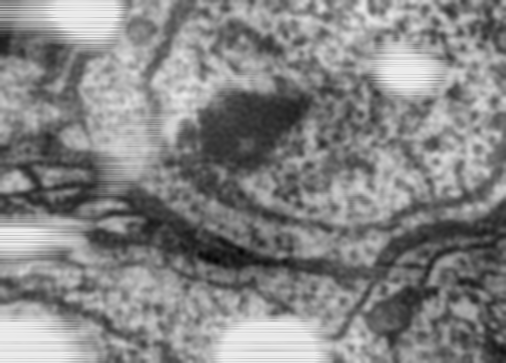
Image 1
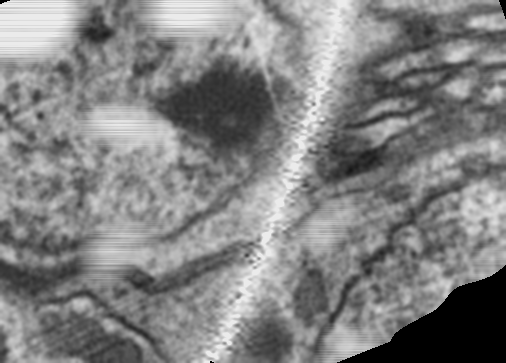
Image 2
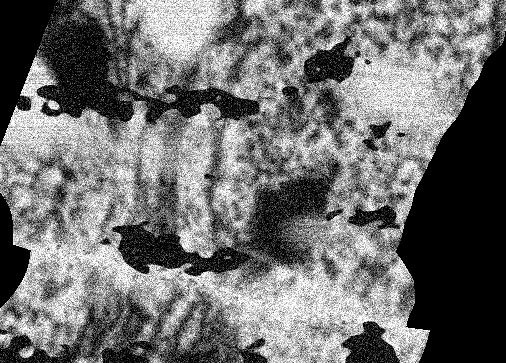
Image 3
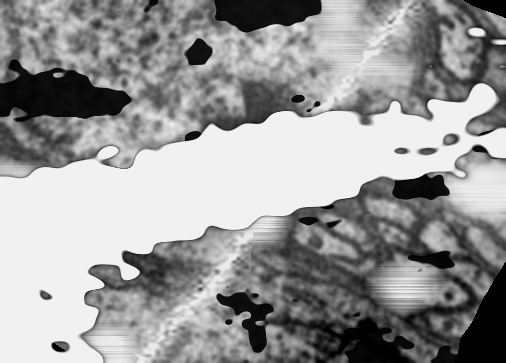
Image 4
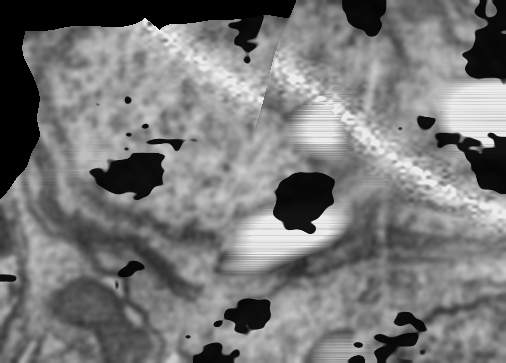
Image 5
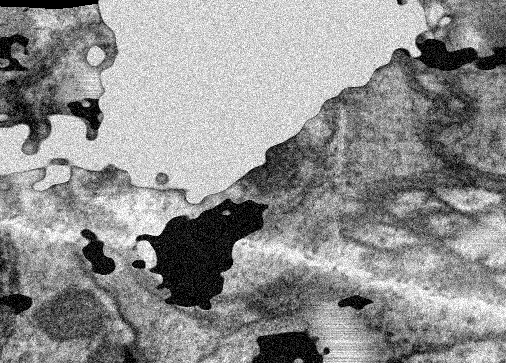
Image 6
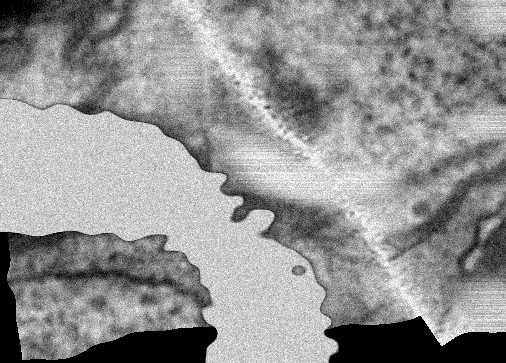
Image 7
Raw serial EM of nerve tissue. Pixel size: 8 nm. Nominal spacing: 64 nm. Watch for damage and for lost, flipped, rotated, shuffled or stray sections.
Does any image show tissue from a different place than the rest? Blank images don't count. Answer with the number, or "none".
none

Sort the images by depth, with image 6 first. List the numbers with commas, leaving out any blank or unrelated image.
6, 7, 5, 4, 2, 1, 3

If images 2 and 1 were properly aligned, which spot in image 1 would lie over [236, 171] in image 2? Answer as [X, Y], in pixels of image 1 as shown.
[258, 192]

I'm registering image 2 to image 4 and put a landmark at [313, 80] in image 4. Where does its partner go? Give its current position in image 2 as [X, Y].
[233, 34]

